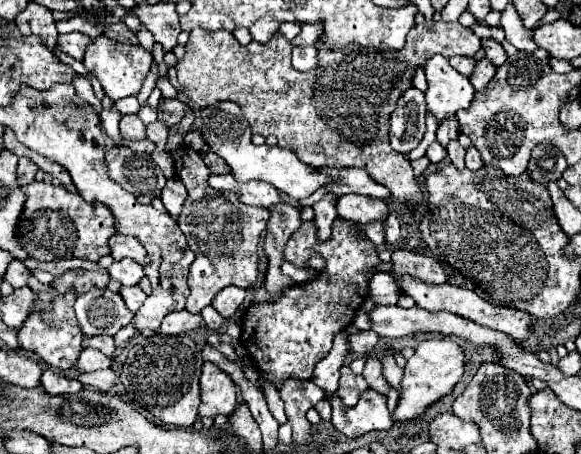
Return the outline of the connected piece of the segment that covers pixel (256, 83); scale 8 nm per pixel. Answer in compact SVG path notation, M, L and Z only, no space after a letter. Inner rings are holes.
M434 21L432 25L418 23L410 29L406 45L400 51L388 49L386 45L380 47L360 47L360 45L346 45L344 49L332 49L322 39L316 41L318 49L318 67L310 73L296 71L290 63L290 41L276 31L268 43L256 43L242 47L230 31L204 31L192 29L190 39L186 43L184 61L176 65L178 81L186 87L186 95L198 103L200 107L218 105L220 101L234 101L240 105L246 121L252 127L252 133L262 137L274 135L278 137L280 147L294 149L300 161L312 167L360 167L370 173L370 177L384 187L390 189L392 201L398 209L414 207L422 199L420 185L414 177L410 161L394 153L388 143L390 131L390 115L396 109L398 99L412 87L412 79L416 69L424 69L426 61L440 53L444 57L452 55L466 55L474 57L480 49L480 39L468 29L462 27L458 21Z

